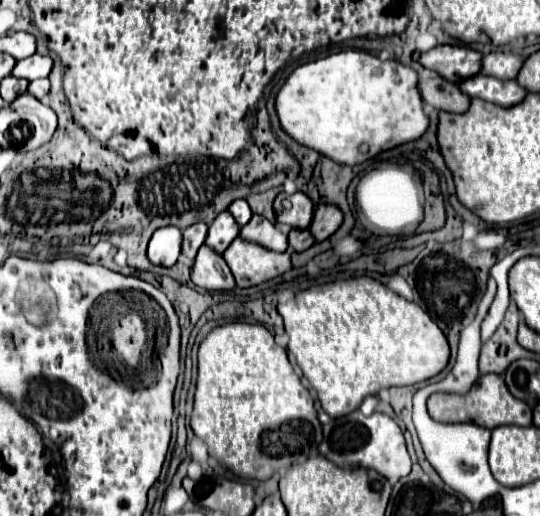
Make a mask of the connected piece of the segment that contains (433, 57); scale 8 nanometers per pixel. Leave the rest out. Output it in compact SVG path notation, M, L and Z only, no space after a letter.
M435 46L431 48L429 52L423 52L419 56L419 62L425 66L425 68L431 68L435 70L439 76L451 80L451 82L463 82L475 74L481 72L481 54L477 50L471 50L467 46Z

